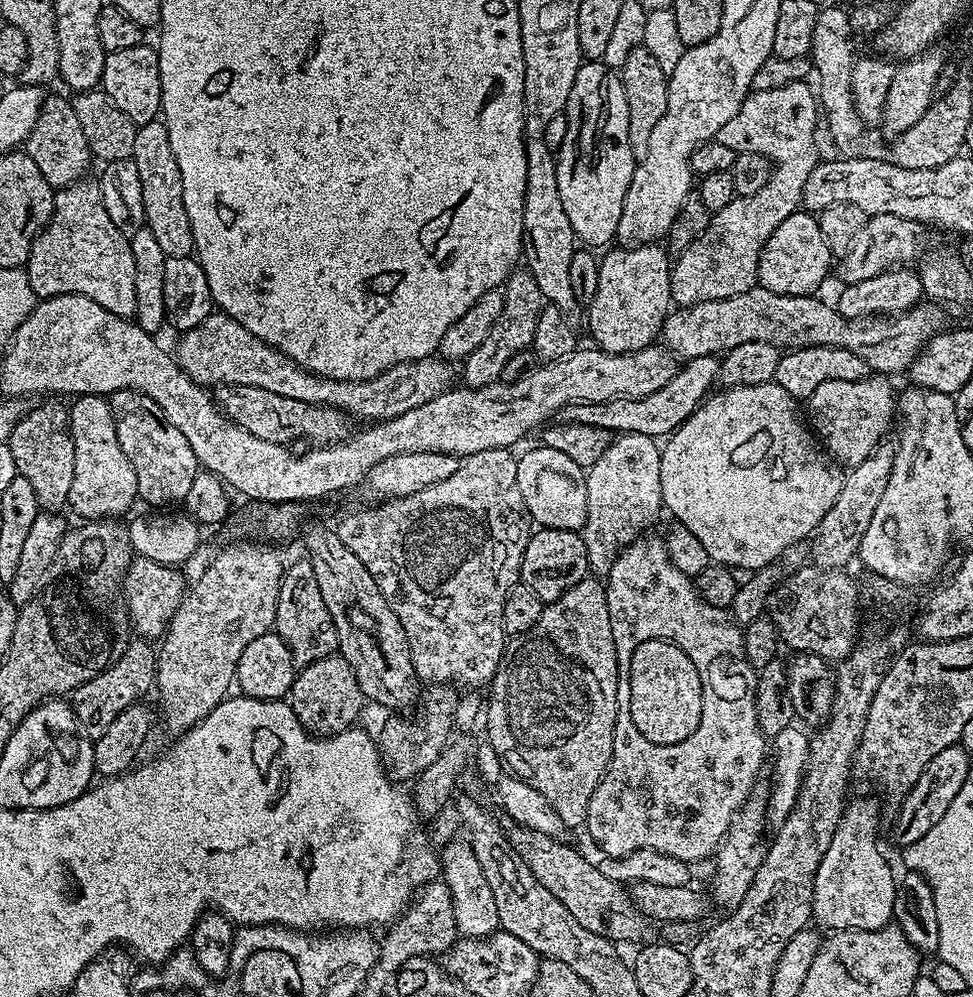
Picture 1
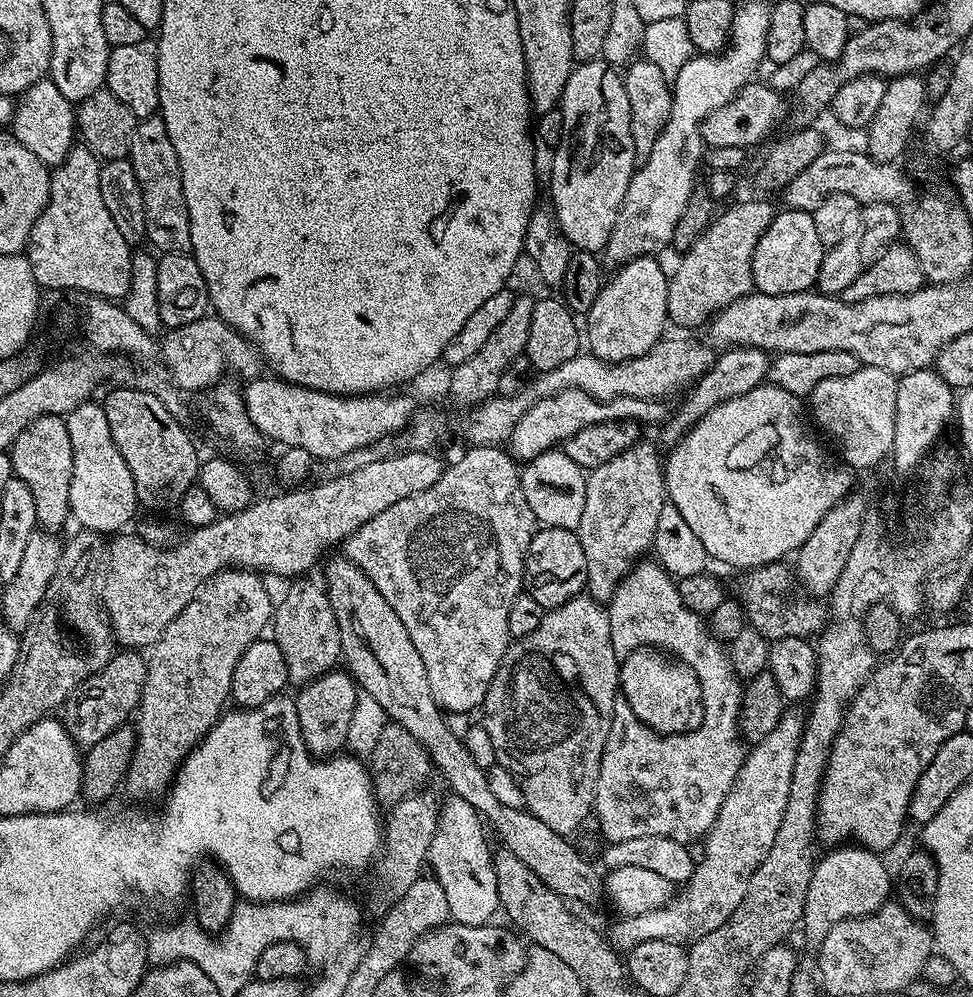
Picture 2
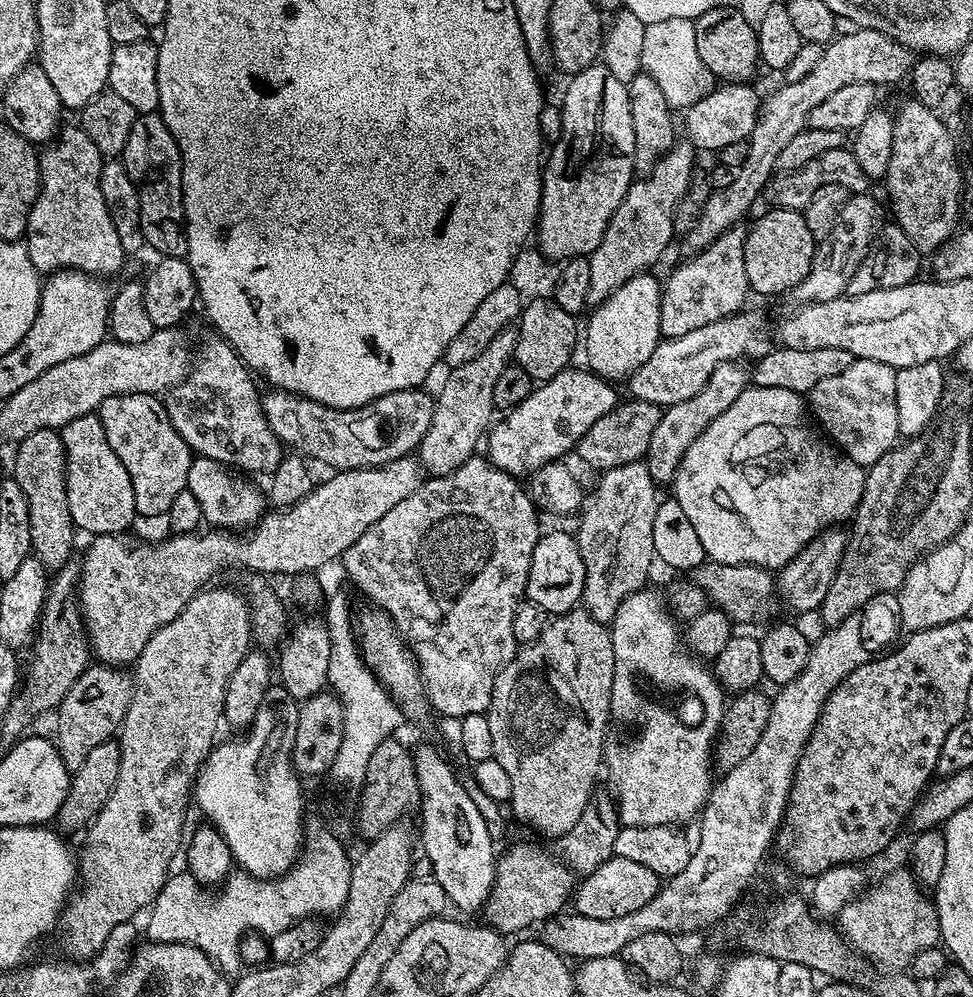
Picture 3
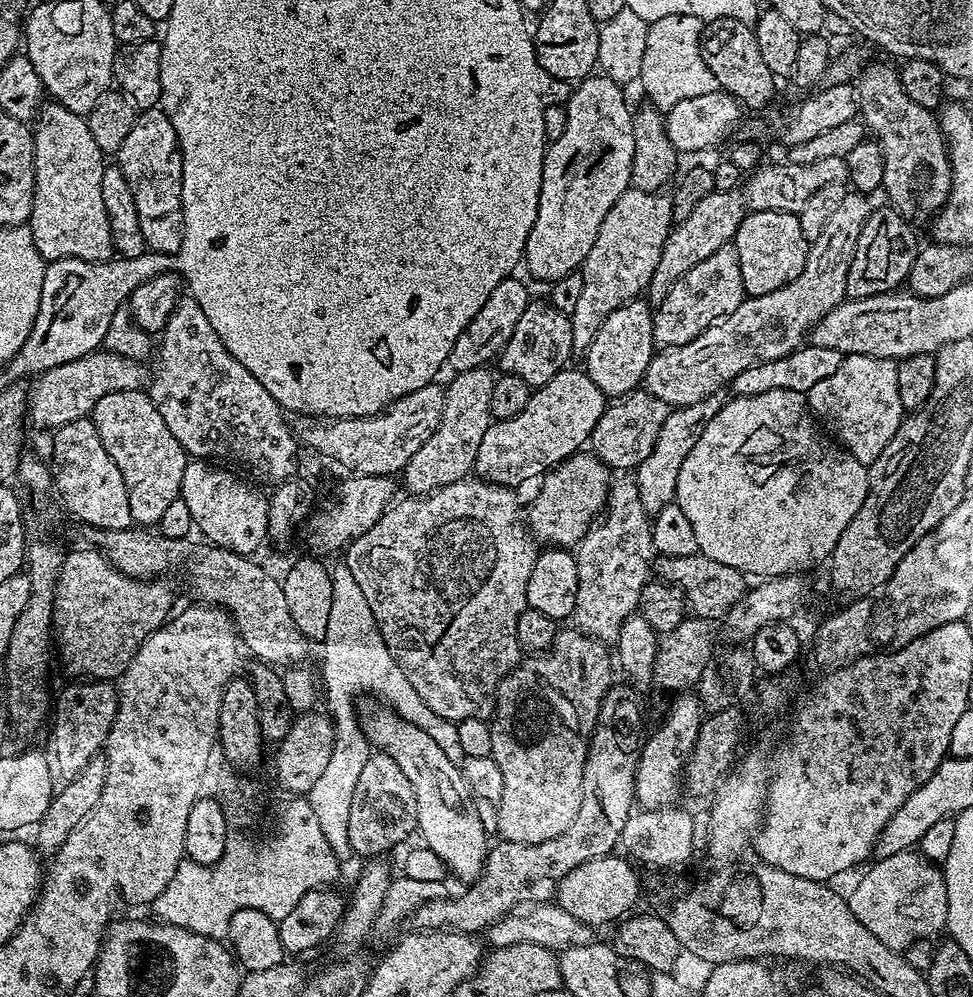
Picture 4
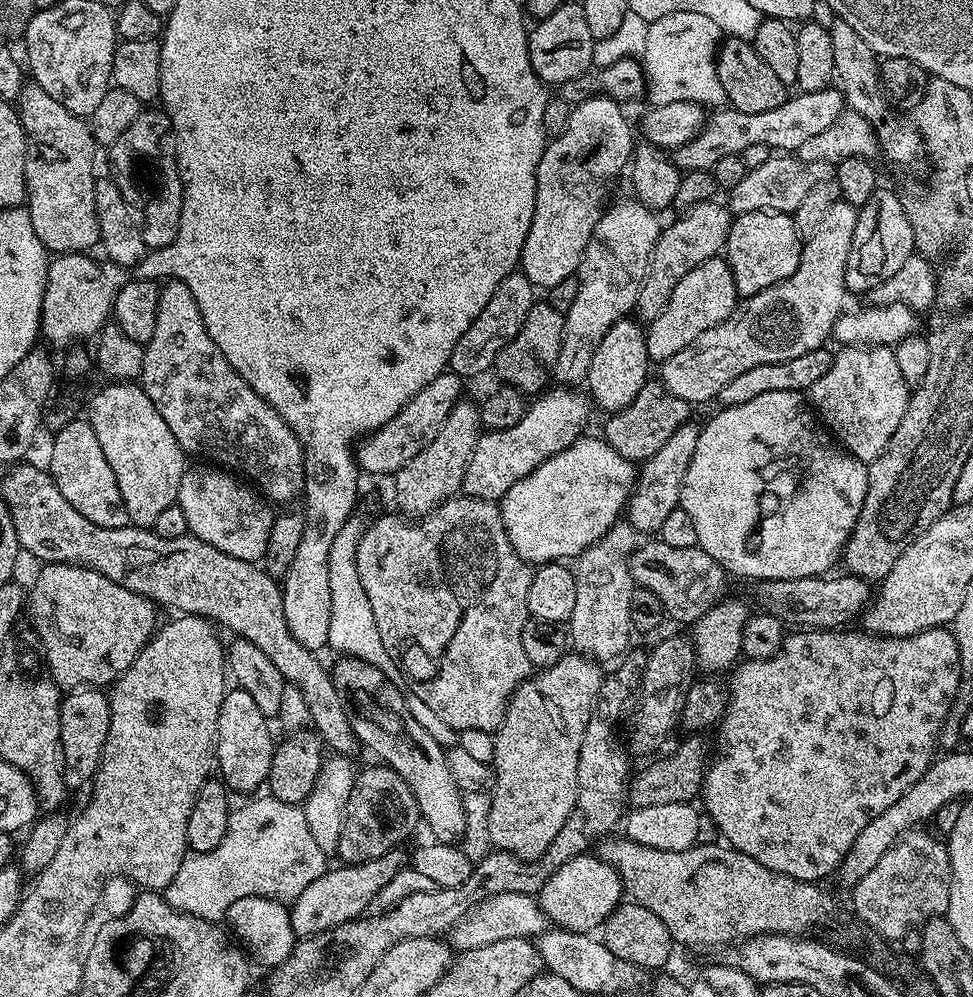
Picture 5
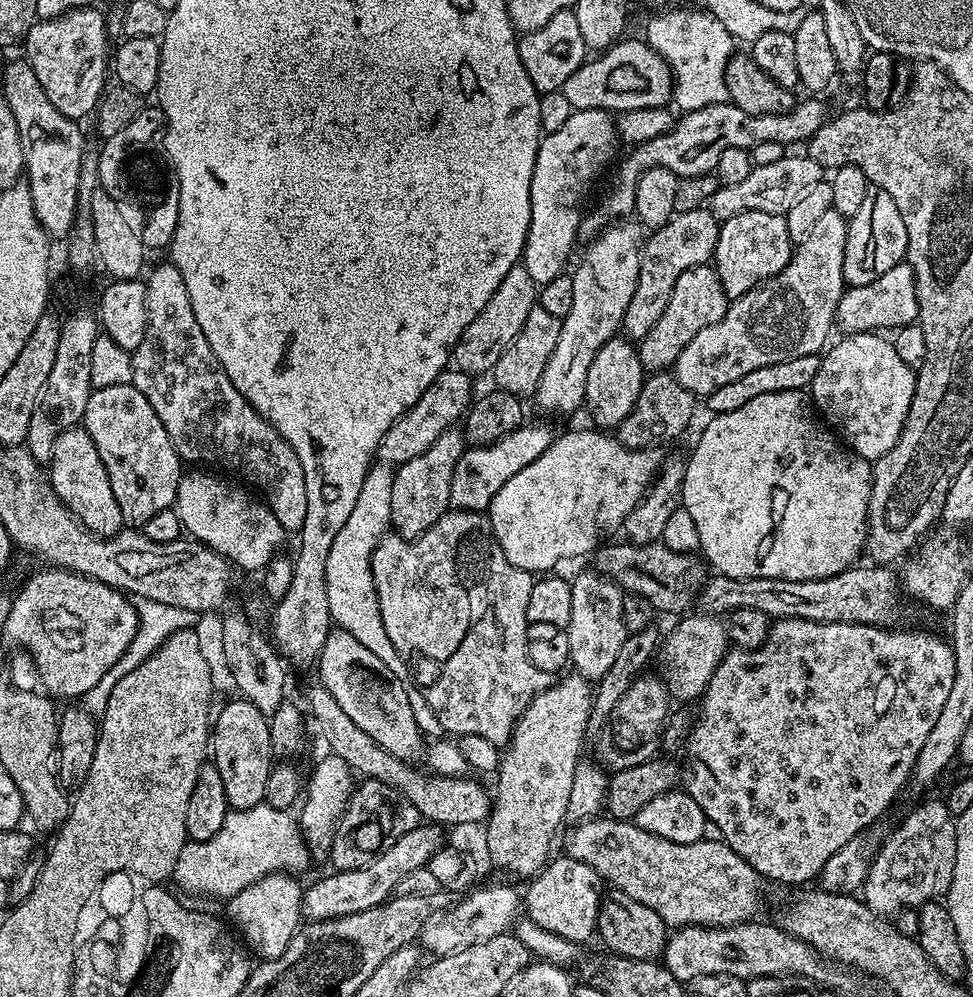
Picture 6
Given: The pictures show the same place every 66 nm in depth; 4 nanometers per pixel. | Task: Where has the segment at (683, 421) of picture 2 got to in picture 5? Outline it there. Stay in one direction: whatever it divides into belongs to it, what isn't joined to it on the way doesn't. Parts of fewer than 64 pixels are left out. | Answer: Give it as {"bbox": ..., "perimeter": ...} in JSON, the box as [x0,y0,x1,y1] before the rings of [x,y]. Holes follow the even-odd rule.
{"bbox":[626,422,701,534],"perimeter":[[[695,422],[678,426],[678,430],[674,430],[674,434],[670,434],[667,442],[649,460],[645,460],[639,465],[636,486],[633,488],[631,496],[628,497],[626,505],[627,523],[634,526],[637,534],[659,533],[662,522],[666,522],[666,517],[675,508],[680,507],[680,495],[686,478],[686,470],[690,466],[690,458],[694,458],[694,446],[698,446],[700,430],[701,425],[695,424]]]}

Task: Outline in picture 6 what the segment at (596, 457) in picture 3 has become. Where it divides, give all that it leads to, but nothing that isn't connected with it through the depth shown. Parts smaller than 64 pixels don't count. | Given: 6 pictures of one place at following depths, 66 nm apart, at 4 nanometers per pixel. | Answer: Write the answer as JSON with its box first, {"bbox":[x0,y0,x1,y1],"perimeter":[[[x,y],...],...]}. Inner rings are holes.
{"bbox":[618,371,697,448],"perimeter":[[[671,371],[651,373],[638,394],[638,402],[634,402],[634,410],[630,410],[630,414],[626,414],[620,424],[618,439],[628,448],[664,446],[667,440],[672,440],[687,430],[688,423],[696,412],[696,404],[697,397],[693,396],[690,390],[683,388]]]}

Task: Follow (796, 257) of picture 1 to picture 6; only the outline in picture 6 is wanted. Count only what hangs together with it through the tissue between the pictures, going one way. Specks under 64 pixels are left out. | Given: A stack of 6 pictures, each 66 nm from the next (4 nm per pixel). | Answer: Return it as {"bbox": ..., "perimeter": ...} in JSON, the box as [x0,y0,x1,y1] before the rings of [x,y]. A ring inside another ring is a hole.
{"bbox":[714,212,794,301],"perimeter":[[[743,212],[723,221],[718,234],[714,267],[729,301],[745,296],[752,288],[766,283],[792,261],[794,245],[788,221],[779,212]]]}

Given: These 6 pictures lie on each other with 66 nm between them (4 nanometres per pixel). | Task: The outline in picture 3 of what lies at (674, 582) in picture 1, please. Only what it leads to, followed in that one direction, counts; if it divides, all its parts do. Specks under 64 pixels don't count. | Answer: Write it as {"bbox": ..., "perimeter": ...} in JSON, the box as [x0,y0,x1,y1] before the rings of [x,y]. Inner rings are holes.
{"bbox":[606,586,726,828],"perimeter":[[[645,586],[643,588],[639,588],[637,592],[627,596],[622,602],[622,606],[618,606],[618,614],[614,614],[614,618],[612,619],[610,625],[610,631],[612,634],[612,645],[614,646],[614,682],[612,683],[612,716],[614,717],[615,723],[617,720],[617,722],[620,724],[633,724],[633,726],[636,727],[636,737],[634,737],[633,740],[630,741],[629,744],[625,746],[624,752],[609,751],[606,756],[606,776],[608,772],[608,784],[610,787],[612,787],[613,794],[616,795],[616,812],[618,815],[620,815],[620,820],[621,820],[619,823],[626,828],[629,828],[630,826],[666,826],[667,824],[671,824],[673,826],[684,826],[684,823],[686,823],[687,820],[695,821],[697,817],[699,817],[704,807],[704,803],[706,803],[706,801],[708,800],[708,794],[709,792],[712,791],[712,785],[714,783],[714,775],[712,776],[712,772],[714,773],[714,745],[716,743],[717,736],[719,736],[720,734],[720,723],[722,722],[722,718],[724,717],[724,709],[726,707],[726,692],[724,688],[722,688],[721,685],[718,683],[715,676],[713,675],[713,669],[709,667],[709,665],[705,663],[703,659],[693,656],[691,652],[686,650],[685,645],[682,643],[681,633],[678,631],[678,628],[676,632],[676,627],[678,627],[677,621],[673,619],[673,617],[666,611],[665,597],[661,595],[661,593],[659,596],[659,594],[656,593],[654,589],[652,589],[652,586]],[[695,688],[696,688],[696,720],[683,720],[683,718],[680,717],[679,714],[676,712],[680,712],[683,710],[684,703],[686,703],[688,700],[688,692],[694,691]]]}

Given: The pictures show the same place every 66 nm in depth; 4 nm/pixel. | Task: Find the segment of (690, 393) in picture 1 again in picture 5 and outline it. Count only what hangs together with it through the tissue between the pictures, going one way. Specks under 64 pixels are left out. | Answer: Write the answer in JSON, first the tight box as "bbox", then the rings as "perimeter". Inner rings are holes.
{"bbox":[462,386,590,502],"perimeter":[[[552,386],[546,394],[533,400],[536,401],[527,405],[524,416],[518,418],[514,426],[497,432],[488,430],[481,435],[462,478],[463,495],[499,502],[514,482],[526,478],[526,474],[542,466],[542,462],[585,435],[590,400],[583,391],[572,386]]]}

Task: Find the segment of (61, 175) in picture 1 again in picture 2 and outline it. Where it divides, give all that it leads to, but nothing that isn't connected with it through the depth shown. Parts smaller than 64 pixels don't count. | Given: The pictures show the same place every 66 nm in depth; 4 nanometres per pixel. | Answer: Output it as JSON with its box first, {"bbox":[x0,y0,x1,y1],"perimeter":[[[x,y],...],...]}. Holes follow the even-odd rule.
{"bbox":[10,79,78,166],"perimeter":[[[52,79],[39,80],[19,97],[16,113],[12,115],[10,132],[43,164],[49,166],[61,164],[78,140],[76,108],[73,101],[68,100],[66,94],[58,90],[58,86],[54,86]]]}

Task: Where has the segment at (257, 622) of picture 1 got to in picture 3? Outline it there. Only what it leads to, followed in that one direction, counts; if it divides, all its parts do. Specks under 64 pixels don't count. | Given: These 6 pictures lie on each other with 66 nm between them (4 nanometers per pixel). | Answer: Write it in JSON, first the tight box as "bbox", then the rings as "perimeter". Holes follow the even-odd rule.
{"bbox":[62,587,254,961],"perimeter":[[[212,587],[197,592],[174,622],[154,634],[134,665],[130,706],[118,729],[118,782],[114,782],[114,794],[110,794],[106,806],[87,825],[88,837],[84,849],[78,852],[78,876],[82,883],[69,895],[62,913],[62,928],[64,924],[68,931],[64,936],[67,955],[77,961],[97,956],[116,926],[131,921],[135,912],[144,912],[152,904],[169,878],[168,867],[176,851],[179,848],[181,851],[186,836],[184,811],[188,804],[190,808],[196,775],[217,743],[216,731],[222,728],[226,682],[230,682],[230,674],[238,670],[238,662],[242,662],[254,640],[247,595],[232,588]]]}

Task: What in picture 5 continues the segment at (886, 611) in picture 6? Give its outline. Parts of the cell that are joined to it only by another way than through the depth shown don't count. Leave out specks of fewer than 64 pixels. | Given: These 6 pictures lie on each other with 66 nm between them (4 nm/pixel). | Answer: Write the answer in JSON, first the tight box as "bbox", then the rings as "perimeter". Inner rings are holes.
{"bbox":[755,574,874,630],"perimeter":[[[825,574],[810,578],[793,580],[758,580],[755,581],[756,600],[763,611],[777,616],[785,625],[799,626],[804,630],[840,630],[852,619],[859,617],[873,599],[874,592],[869,581],[851,574],[836,576]]]}

